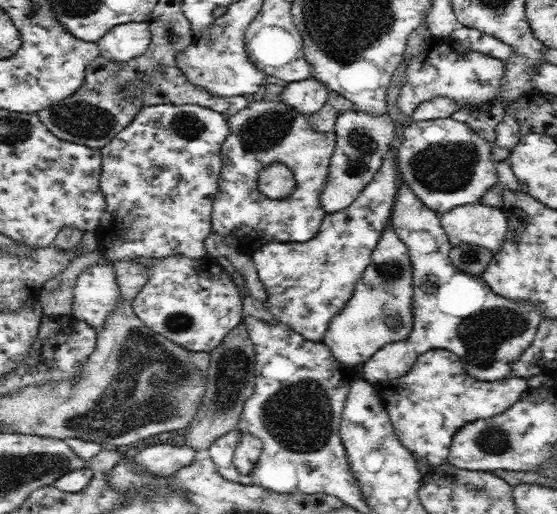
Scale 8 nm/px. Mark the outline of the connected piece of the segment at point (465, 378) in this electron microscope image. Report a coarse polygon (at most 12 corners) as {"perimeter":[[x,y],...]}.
{"perimeter":[[446,349],[377,385],[400,442],[433,468],[456,430],[528,387]]}

